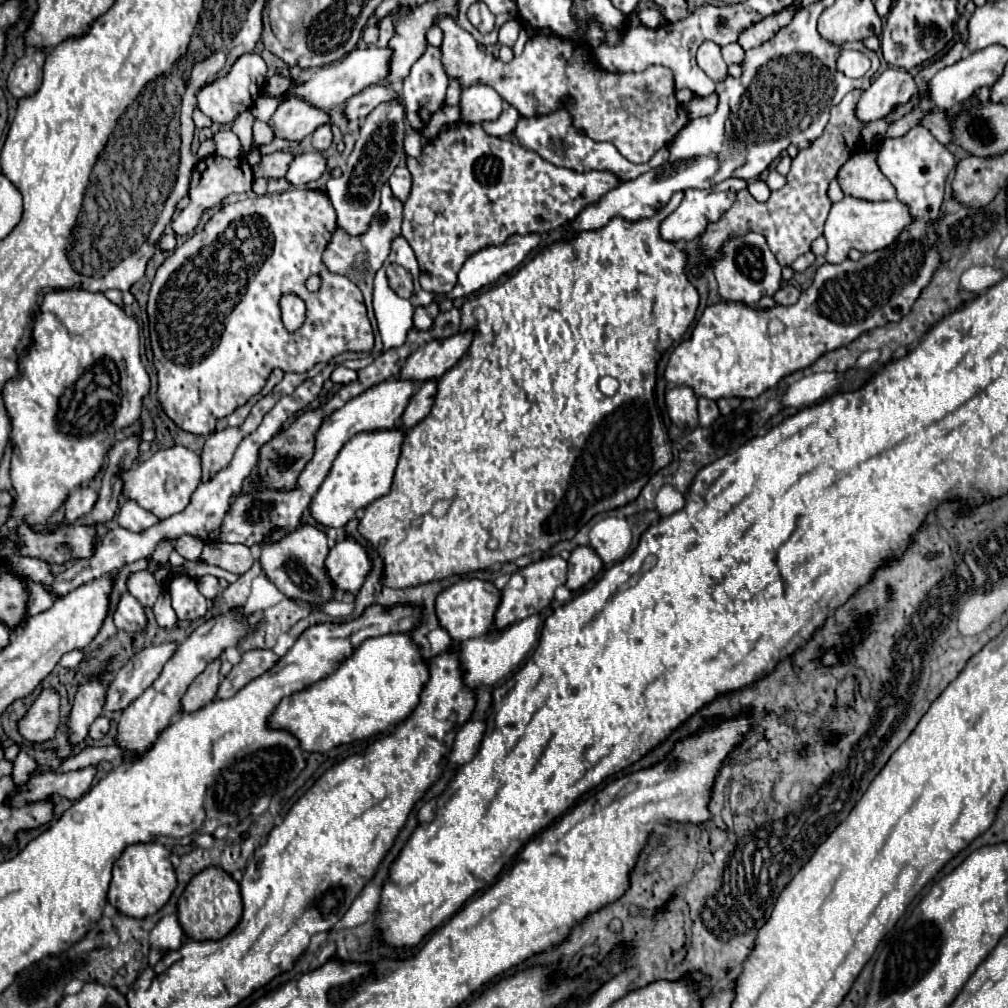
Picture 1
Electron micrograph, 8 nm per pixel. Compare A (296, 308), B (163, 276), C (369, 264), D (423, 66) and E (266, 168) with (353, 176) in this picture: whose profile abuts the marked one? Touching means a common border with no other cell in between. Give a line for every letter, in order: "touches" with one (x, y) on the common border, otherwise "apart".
A: apart
B: touches (333, 207)
C: touches (369, 221)
D: touches (404, 109)
E: apart

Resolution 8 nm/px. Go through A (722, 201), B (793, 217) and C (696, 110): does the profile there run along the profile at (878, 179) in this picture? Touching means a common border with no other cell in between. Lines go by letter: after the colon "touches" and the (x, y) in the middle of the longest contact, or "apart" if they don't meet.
A: apart
B: touches (843, 164)
C: apart

